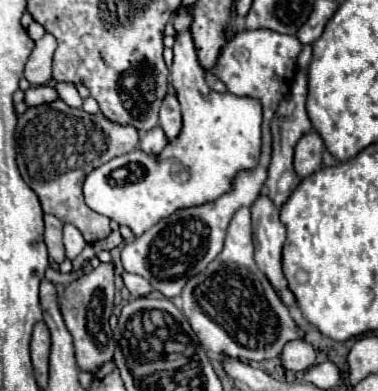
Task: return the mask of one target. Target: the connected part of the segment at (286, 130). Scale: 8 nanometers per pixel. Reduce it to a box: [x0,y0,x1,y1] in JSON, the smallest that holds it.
[267,70,313,208]

